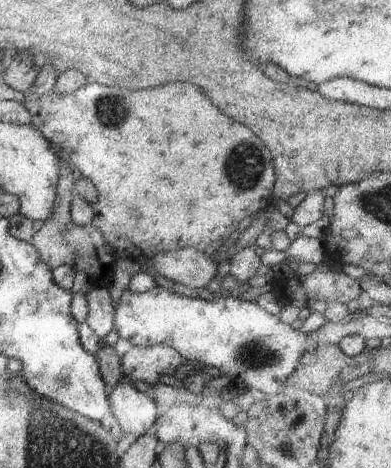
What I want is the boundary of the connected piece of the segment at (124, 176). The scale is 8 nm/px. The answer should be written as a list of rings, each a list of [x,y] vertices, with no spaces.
[[[91,83],[91,85],[80,87],[70,94],[57,94],[53,89],[44,96],[40,96],[36,92],[35,86],[31,86],[24,95],[24,104],[32,115],[32,125],[50,141],[54,149],[66,152],[69,161],[75,165],[78,176],[90,179],[99,190],[99,201],[93,205],[94,218],[92,224],[98,227],[106,240],[118,250],[129,249],[129,245],[135,245],[137,249],[141,249],[148,259],[151,259],[159,252],[196,247],[199,251],[212,256],[213,253],[217,253],[221,249],[223,243],[227,243],[233,237],[233,233],[241,227],[241,223],[247,217],[267,209],[273,203],[276,170],[272,151],[265,147],[265,143],[261,139],[257,139],[257,135],[251,129],[247,129],[239,121],[233,121],[227,115],[219,113],[219,109],[213,107],[209,97],[199,87],[195,87],[191,83],[177,83],[177,85],[157,87],[157,89],[143,89],[143,91],[115,89],[115,87],[103,87],[99,83]]]

